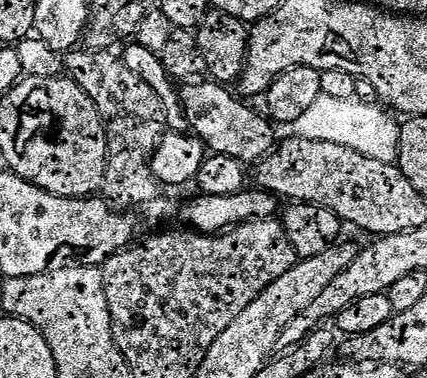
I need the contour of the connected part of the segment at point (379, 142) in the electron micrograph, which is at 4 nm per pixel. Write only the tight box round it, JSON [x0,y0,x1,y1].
[293,94,401,164]

